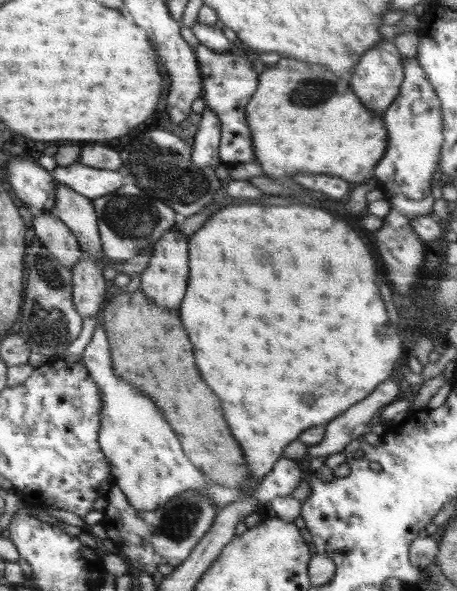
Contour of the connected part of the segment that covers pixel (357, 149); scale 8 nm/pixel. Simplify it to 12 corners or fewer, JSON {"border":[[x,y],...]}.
{"border":[[283,57],[250,101],[258,163],[376,176],[384,118],[349,78]]}

